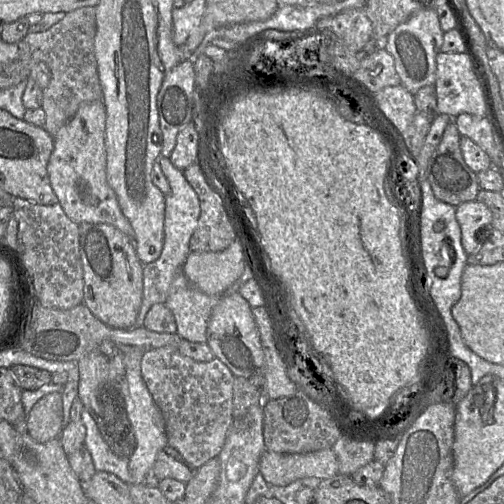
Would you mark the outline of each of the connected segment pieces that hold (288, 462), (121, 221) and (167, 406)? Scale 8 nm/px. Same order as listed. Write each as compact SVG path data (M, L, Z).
M332 449L302 454L265 450L259 460L259 472L270 486L287 486L308 477L331 478L339 474L339 465Z
M103 101L88 102L53 136L54 147L47 163L47 174L58 203L76 224L105 223L114 226L131 240L133 228L124 216L106 178L106 111Z
M163 346L146 351L141 360L141 375L159 408L165 423L167 444L195 468L217 457L226 440L233 419L234 375L218 358L209 362L197 362L182 355L178 348Z

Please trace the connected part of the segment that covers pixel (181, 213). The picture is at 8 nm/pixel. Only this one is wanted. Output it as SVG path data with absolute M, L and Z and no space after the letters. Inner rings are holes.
M160 156L158 162L161 166L162 172L170 186L169 194L165 196L165 211L164 211L164 240L163 240L163 248L161 254L157 260L151 262L149 264L143 264L143 293L142 293L142 302L136 316L135 322L132 327L128 329L136 329L139 327L143 327L144 319L149 309L157 303L165 303L170 285L178 271L183 271L183 264L190 253L189 250L189 241L194 233L197 224L198 218L200 216L200 203L199 198L194 189L188 183L183 175L183 171L177 169L169 160L169 158L165 158Z

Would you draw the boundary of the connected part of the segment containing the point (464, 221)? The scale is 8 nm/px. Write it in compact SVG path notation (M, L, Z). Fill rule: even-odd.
M477 200L461 203L456 207L456 219L461 228L462 246L471 255L484 244L479 230L492 225L492 212L487 205Z

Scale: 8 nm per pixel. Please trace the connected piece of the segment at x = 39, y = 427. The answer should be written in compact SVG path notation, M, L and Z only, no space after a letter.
M60 392L41 397L25 420L25 430L37 442L57 438L62 430L63 398Z

